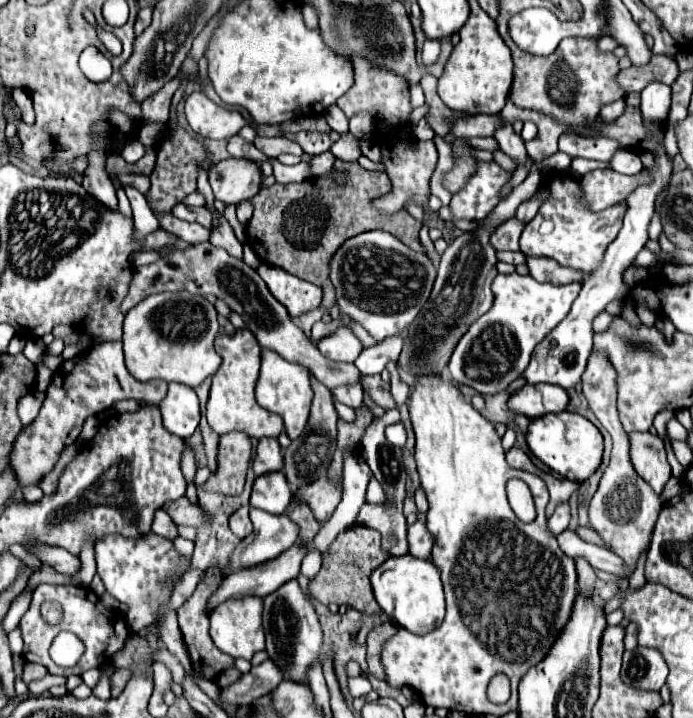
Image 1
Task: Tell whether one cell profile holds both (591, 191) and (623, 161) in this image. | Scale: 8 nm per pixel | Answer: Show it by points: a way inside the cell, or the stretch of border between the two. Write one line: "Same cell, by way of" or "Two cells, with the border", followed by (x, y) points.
Two cells, with the border (610, 168), (612, 170), (615, 170), (616, 172), (619, 172), (620, 174), (627, 175), (638, 175), (641, 171), (644, 170)

